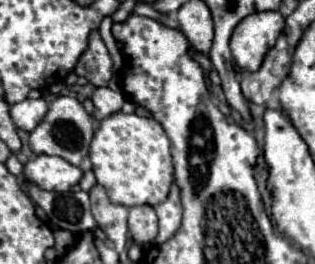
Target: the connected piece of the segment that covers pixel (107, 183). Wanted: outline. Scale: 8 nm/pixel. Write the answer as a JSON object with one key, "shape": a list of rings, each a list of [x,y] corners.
{"shape":[[[114,113],[100,121],[98,131],[90,143],[90,161],[96,181],[106,189],[116,205],[158,205],[168,197],[174,183],[174,165],[170,155],[170,141],[162,125],[152,117]]]}

